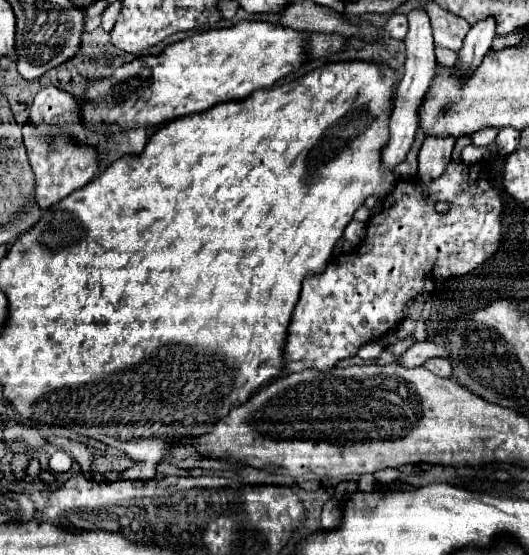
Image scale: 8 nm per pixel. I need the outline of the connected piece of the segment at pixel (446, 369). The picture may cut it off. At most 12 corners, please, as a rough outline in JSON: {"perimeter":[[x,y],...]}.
{"perimeter":[[430,359],[424,367],[440,377],[452,377],[446,359]]}

